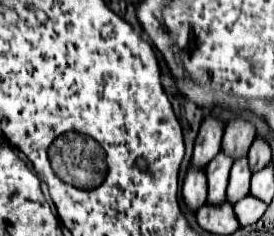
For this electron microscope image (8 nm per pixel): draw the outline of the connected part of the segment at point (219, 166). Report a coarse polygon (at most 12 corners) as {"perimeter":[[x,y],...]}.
{"perimeter":[[223,151],[207,165],[207,201],[225,203],[233,159]]}

